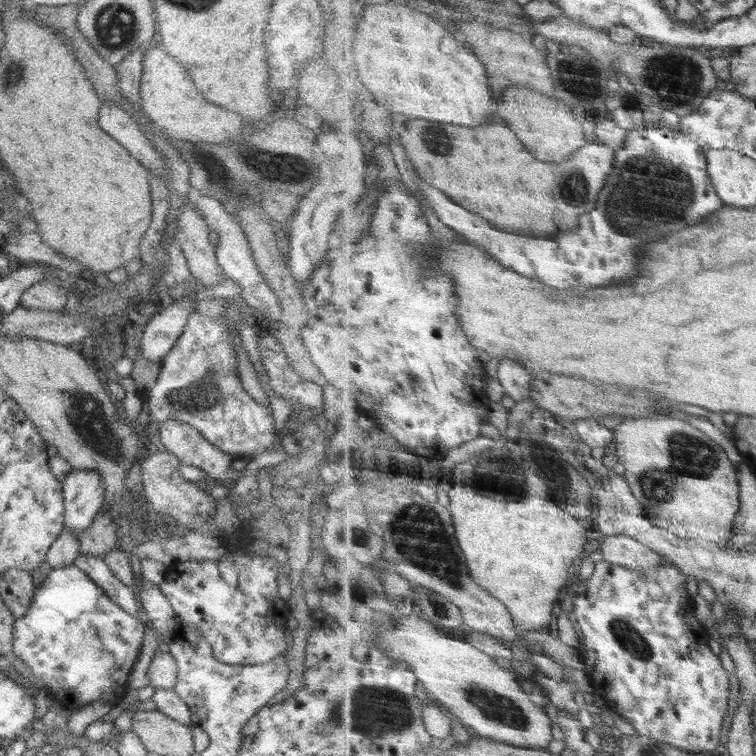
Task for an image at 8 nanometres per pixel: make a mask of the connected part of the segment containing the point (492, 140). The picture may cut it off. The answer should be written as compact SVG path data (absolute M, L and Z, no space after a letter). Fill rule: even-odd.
M498 111L495 114L492 118L498 120L484 128L410 119L400 142L422 179L444 188L464 208L492 220L502 230L540 236L578 229L581 217L598 206L600 192L615 172L618 151L597 141L580 148L568 162L544 162L526 150L510 126L500 122Z

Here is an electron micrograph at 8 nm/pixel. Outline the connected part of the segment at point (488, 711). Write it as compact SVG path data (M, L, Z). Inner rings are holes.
M419 611L417 615L397 617L398 624L394 630L380 630L380 647L386 648L395 661L407 660L429 696L438 700L454 717L462 719L473 732L533 749L546 749L556 740L552 734L552 726L557 723L555 712L536 705L532 696L522 687L518 677L512 671L508 671L502 662L482 652L480 647L476 648L474 644L465 641L459 634L447 635L438 624L421 618Z

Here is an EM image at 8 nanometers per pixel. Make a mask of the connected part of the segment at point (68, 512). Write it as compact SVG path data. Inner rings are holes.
M72 470L62 483L63 505L64 505L64 525L73 534L90 529L95 518L105 509L104 482L98 472L94 470Z

